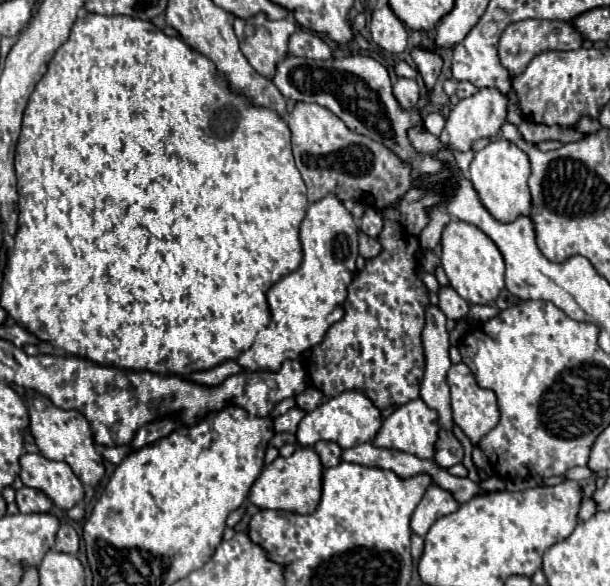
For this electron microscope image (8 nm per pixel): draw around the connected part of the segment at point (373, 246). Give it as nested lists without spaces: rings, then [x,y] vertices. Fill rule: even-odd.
[[[360,231],[360,255],[364,257],[364,259],[372,259],[372,257],[376,257],[378,253],[380,253],[380,243],[376,241],[376,239],[370,239],[366,233],[362,233]]]

